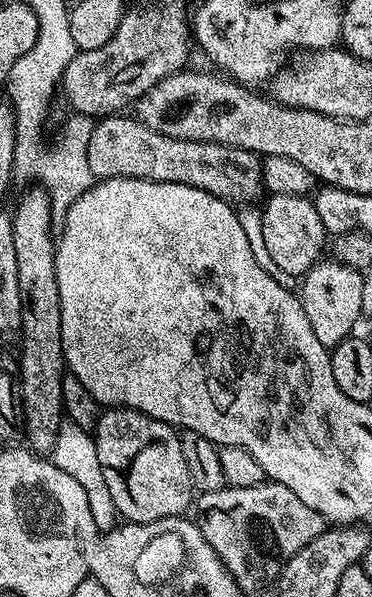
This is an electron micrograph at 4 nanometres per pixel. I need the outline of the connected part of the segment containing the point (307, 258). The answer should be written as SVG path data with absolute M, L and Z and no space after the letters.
M271 194L266 200L267 205L262 205L261 208L263 214L261 238L265 238L265 250L269 254L274 271L302 278L314 264L319 263L325 252L325 240L323 244L325 233L321 214L317 214L314 199L307 196Z

